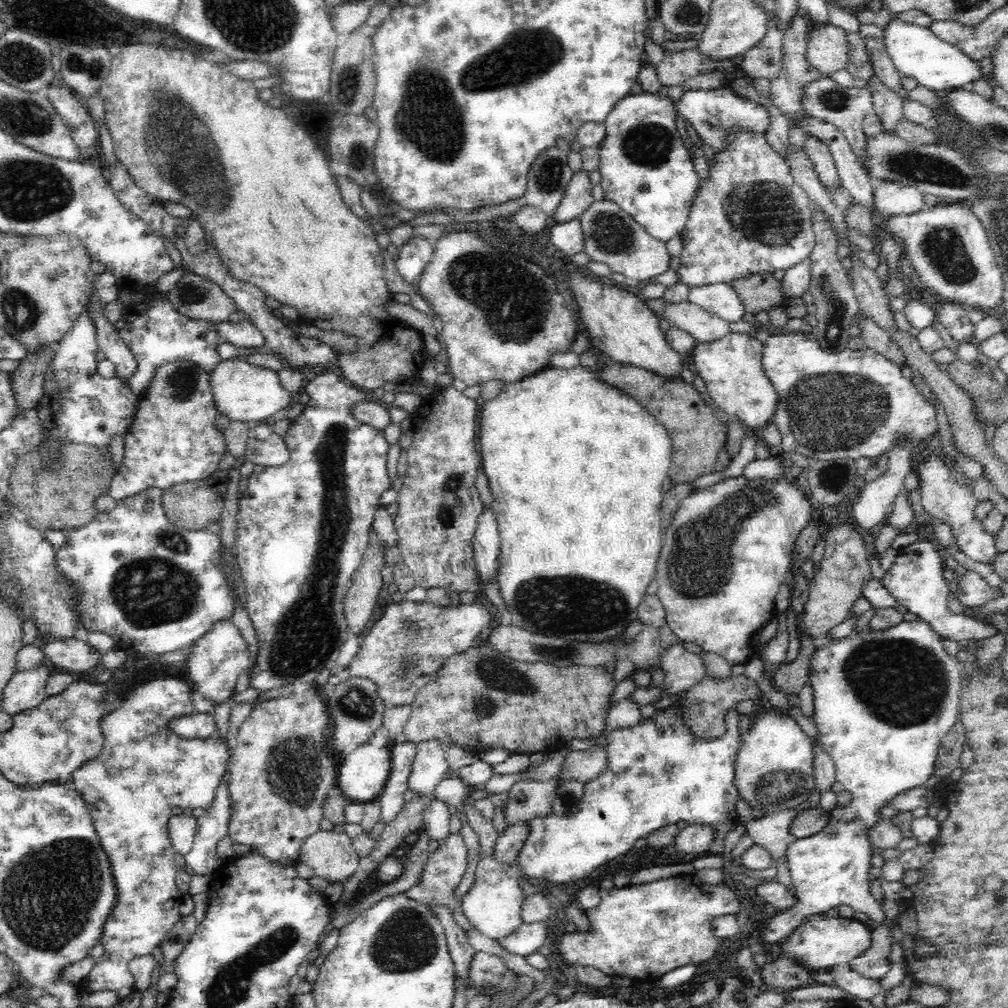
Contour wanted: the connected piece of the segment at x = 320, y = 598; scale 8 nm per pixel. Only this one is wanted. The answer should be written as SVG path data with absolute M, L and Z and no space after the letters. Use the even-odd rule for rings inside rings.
M336 366L328 368L318 373L305 386L305 392L310 396L304 411L299 417L296 417L287 433L283 435L287 449L290 450L290 461L287 464L266 467L261 473L252 473L249 476L248 487L246 491L239 494L237 500L238 512L236 515L237 537L235 545L237 548L237 563L241 572L241 578L246 590L246 610L251 622L253 623L256 636L258 636L258 656L255 662L249 666L250 688L256 689L259 693L269 692L270 690L285 686L292 686L294 682L314 684L318 666L328 662L328 658L338 652L340 646L346 642L349 636L349 629L343 614L343 600L350 586L350 580L355 570L360 566L364 551L367 549L369 534L372 531L372 523L375 512L381 506L380 494L385 490L390 490L391 484L386 469L386 457L390 444L386 442L384 431L378 431L368 424L360 424L352 417L352 408L354 404L374 400L372 392L362 390L352 386L347 380L344 380L338 373Z

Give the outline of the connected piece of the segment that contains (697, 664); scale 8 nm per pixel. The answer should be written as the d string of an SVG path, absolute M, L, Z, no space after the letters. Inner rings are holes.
M680 641L672 644L660 660L660 667L664 673L664 682L661 686L666 691L666 697L686 691L707 676L705 662L701 656L686 652Z

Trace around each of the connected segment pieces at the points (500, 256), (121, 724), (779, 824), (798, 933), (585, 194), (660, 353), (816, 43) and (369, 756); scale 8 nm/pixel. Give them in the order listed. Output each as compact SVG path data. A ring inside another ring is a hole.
M457 231L441 236L435 242L435 250L432 260L424 268L418 279L418 292L424 300L430 304L431 308L440 316L442 322L442 331L440 340L446 344L446 354L448 354L448 370L454 379L460 379L466 385L482 384L487 380L501 380L504 383L513 383L521 378L530 377L531 374L542 372L548 368L548 358L554 352L570 352L570 346L578 334L578 322L574 320L572 312L566 307L564 296L558 291L554 280L534 262L530 262L524 256L514 254L501 243L492 243L490 239L484 239L479 231Z
M150 673L136 679L132 686L126 688L122 702L100 721L104 735L104 747L96 758L86 760L72 773L75 791L82 795L88 804L88 812L92 817L95 831L107 857L110 858L112 873L119 888L119 900L111 910L99 943L104 946L104 953L95 959L89 975L81 982L83 992L102 992L111 990L121 1000L136 991L135 980L129 971L129 962L138 956L153 954L170 929L182 918L180 904L183 895L176 887L178 867L174 858L169 837L168 818L172 816L172 808L208 808L215 800L218 786L223 778L228 778L230 765L229 746L227 740L213 737L209 741L202 739L177 738L170 722L186 717L195 711L190 695L190 684L171 678L166 673Z
M801 804L794 808L784 808L772 814L766 814L758 819L752 819L745 824L745 830L752 840L765 848L772 857L773 866L782 858L789 843L795 839L790 835L791 823L799 812Z
M816 913L805 918L787 936L786 942L780 946L780 952L809 970L830 970L836 964L846 964L860 956L870 946L872 930L870 923L854 918L829 918L826 913Z
M581 170L575 173L566 187L566 194L564 194L558 210L550 217L550 222L563 223L573 218L579 218L584 210L588 210L590 204L595 202L592 197L592 187L588 172Z
M572 274L572 280L568 284L572 292L576 292L576 300L582 308L579 310L580 318L586 326L586 336L590 336L590 344L616 362L646 367L647 370L668 377L680 375L683 366L682 354L672 350L666 334L660 329L658 317L644 304L642 298L614 286L604 286L586 274Z
M831 23L816 26L809 34L805 54L808 64L829 77L832 72L844 69L848 58L847 38L846 30Z
M364 742L342 759L339 787L352 803L370 802L384 790L390 771L390 748Z

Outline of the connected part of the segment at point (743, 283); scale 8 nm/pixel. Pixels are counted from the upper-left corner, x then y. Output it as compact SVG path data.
M756 274L755 277L736 280L729 283L738 291L744 303L745 312L756 315L766 308L783 307L787 300L782 302L782 282L776 280L773 274Z

